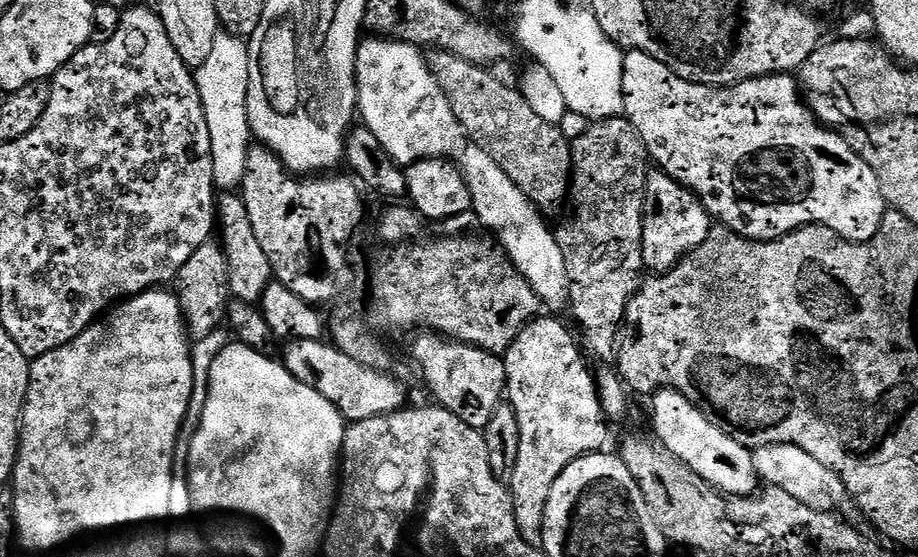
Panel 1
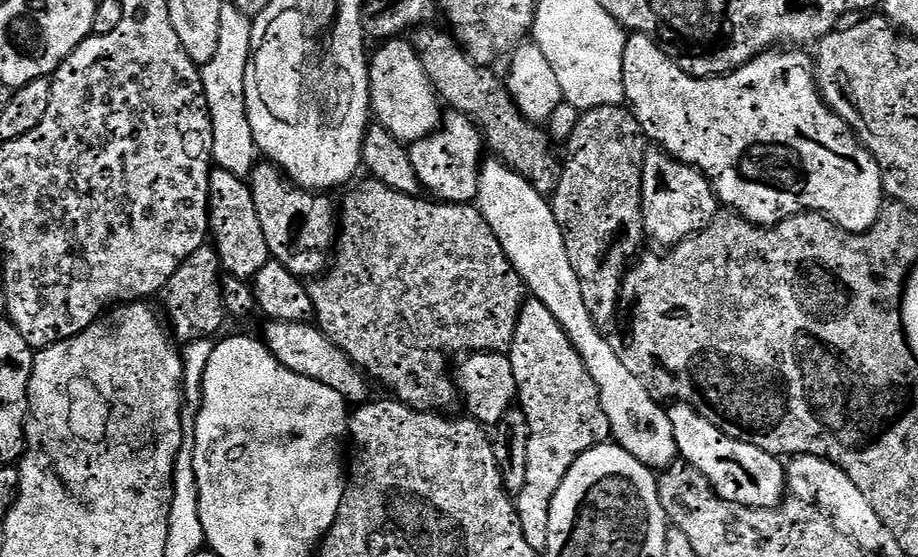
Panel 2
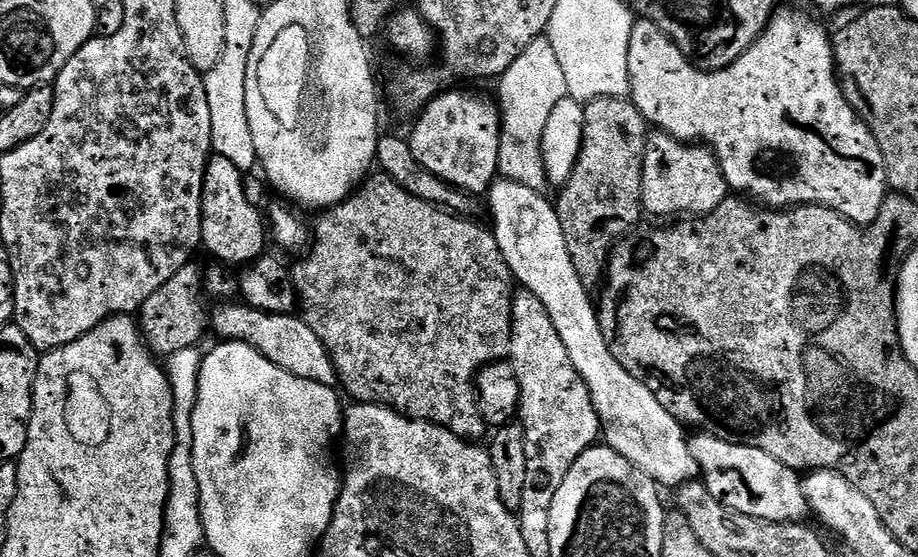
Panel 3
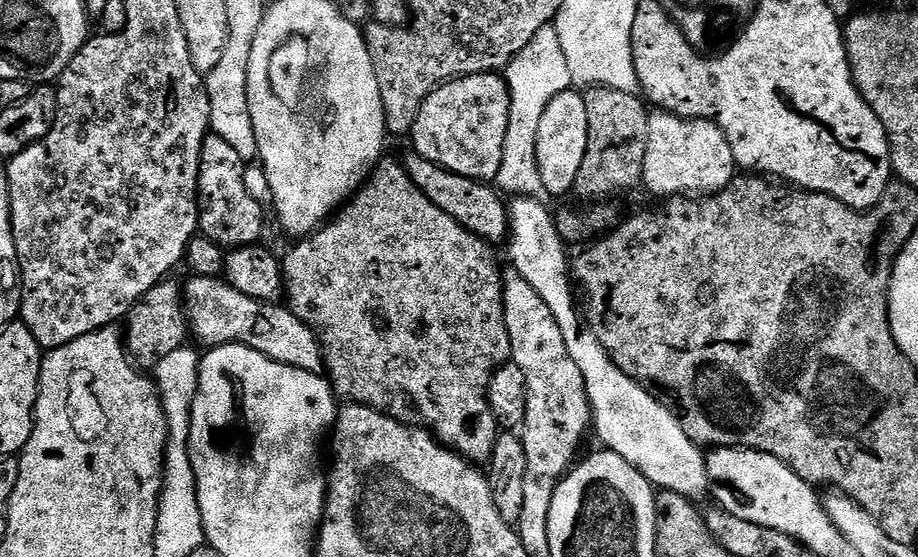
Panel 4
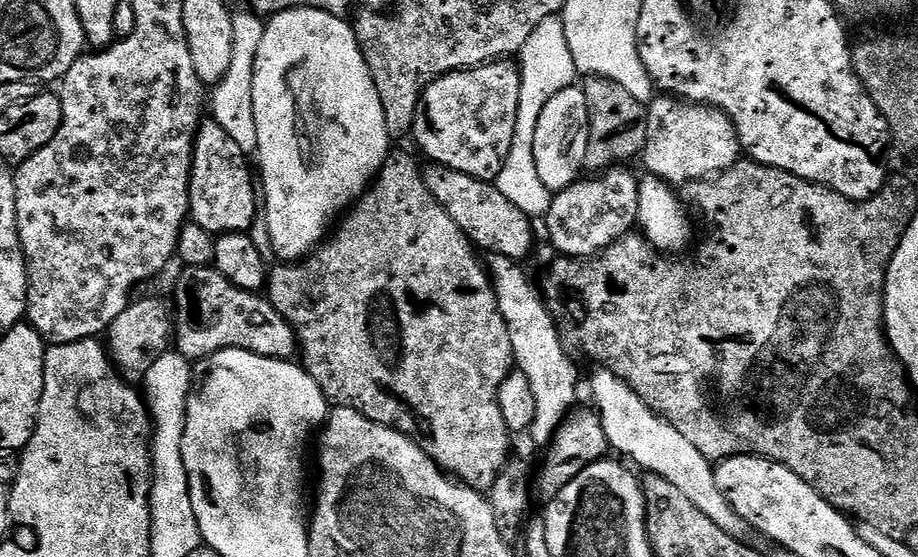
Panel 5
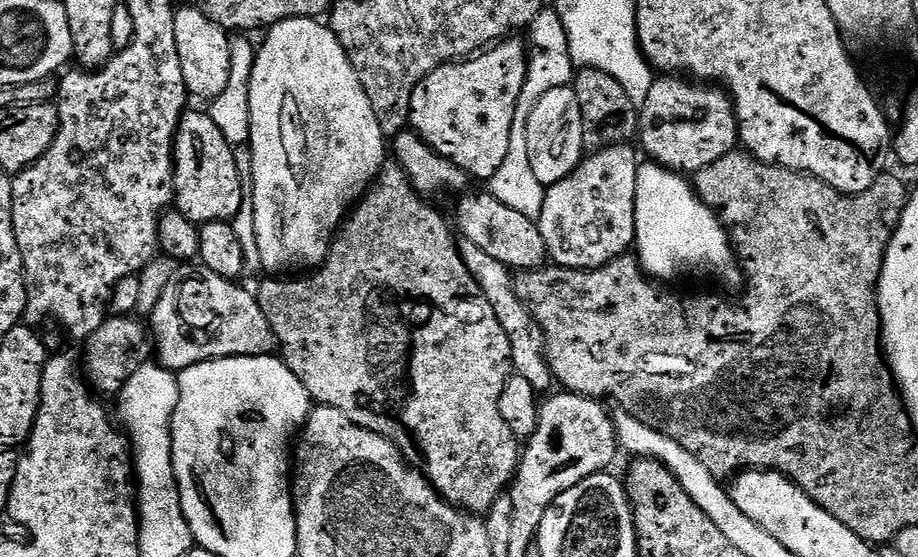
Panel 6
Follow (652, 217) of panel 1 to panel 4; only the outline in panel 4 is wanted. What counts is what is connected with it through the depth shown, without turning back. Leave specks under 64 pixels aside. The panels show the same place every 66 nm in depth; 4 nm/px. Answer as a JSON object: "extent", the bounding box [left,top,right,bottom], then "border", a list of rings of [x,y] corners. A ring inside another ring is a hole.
{"extent":[643,112,738,198],"border":[[[673,112],[648,113],[648,137],[644,159],[643,187],[656,196],[675,198],[689,194],[720,192],[738,175],[736,159],[726,134],[712,120],[686,120]]]}

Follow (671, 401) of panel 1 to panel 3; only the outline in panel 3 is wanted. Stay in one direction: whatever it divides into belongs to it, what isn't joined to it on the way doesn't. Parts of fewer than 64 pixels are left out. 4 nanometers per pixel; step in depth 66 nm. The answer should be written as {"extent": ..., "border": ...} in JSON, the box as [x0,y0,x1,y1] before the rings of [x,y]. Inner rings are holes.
{"extent":[688,431,809,522],"border":[[[706,431],[693,435],[688,441],[688,448],[692,451],[702,483],[708,487],[710,494],[714,494],[714,498],[718,498],[718,502],[730,510],[772,522],[800,522],[805,519],[804,515],[809,515],[808,499],[801,477],[793,469],[778,462],[778,458],[770,458],[770,454],[762,450],[734,444]]]}

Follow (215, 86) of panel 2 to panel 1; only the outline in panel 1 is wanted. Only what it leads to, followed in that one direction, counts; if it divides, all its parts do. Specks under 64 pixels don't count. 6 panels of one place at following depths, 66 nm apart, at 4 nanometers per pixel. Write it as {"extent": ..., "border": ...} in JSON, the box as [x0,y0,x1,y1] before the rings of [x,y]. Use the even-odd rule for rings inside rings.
{"extent":[194,34,254,192],"border":[[[233,34],[216,36],[214,47],[210,50],[210,58],[206,58],[206,62],[202,62],[202,66],[195,69],[194,73],[209,126],[214,184],[217,189],[230,192],[244,183],[248,149],[254,143],[252,127],[248,121],[248,40]]]}

